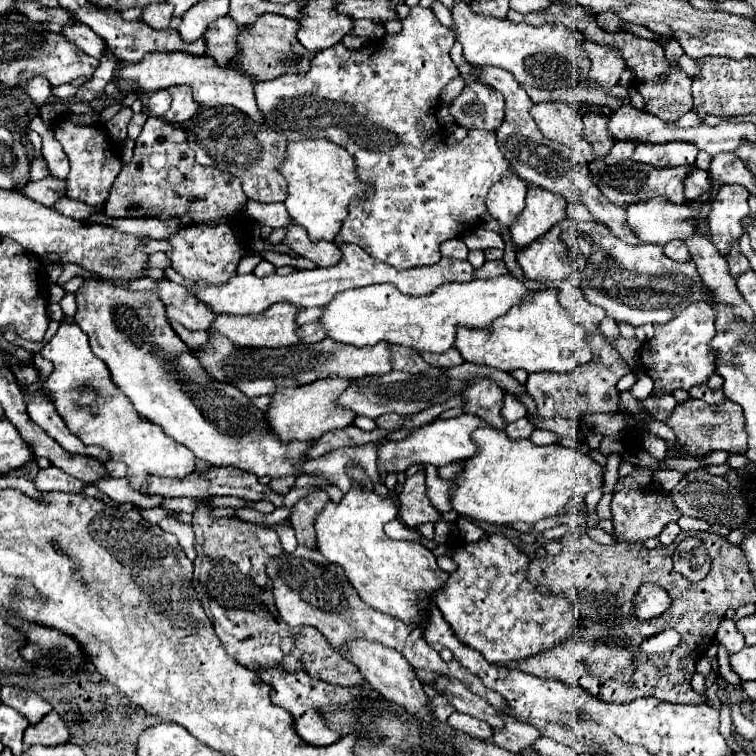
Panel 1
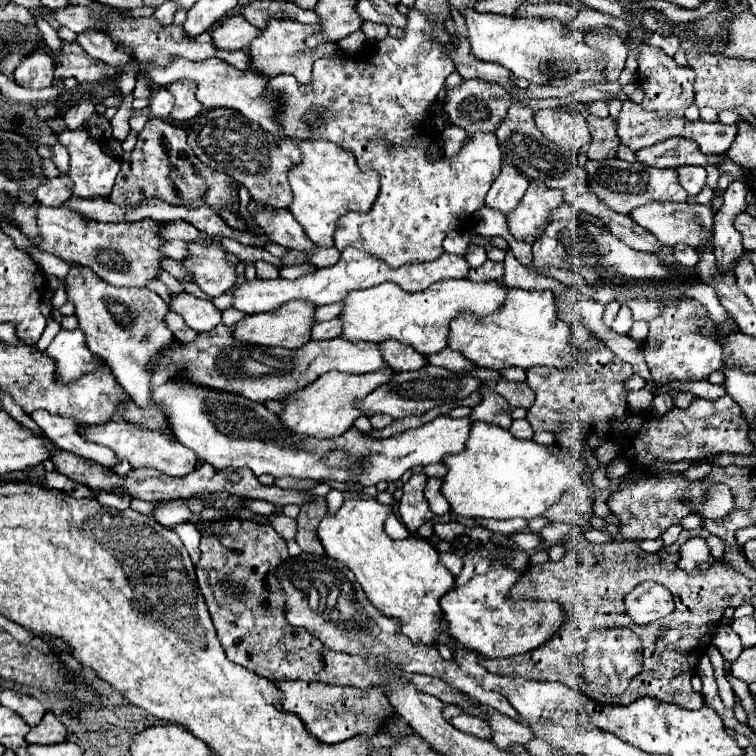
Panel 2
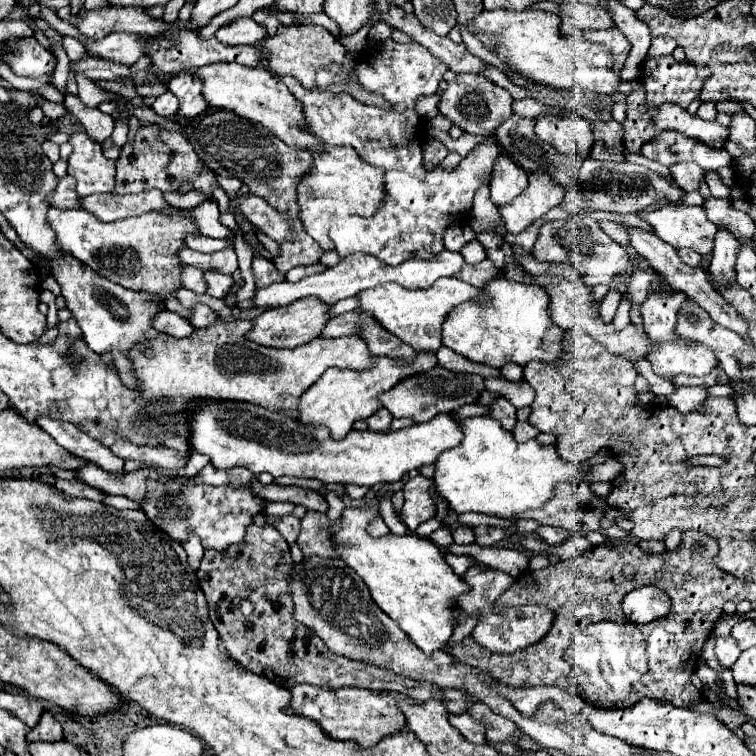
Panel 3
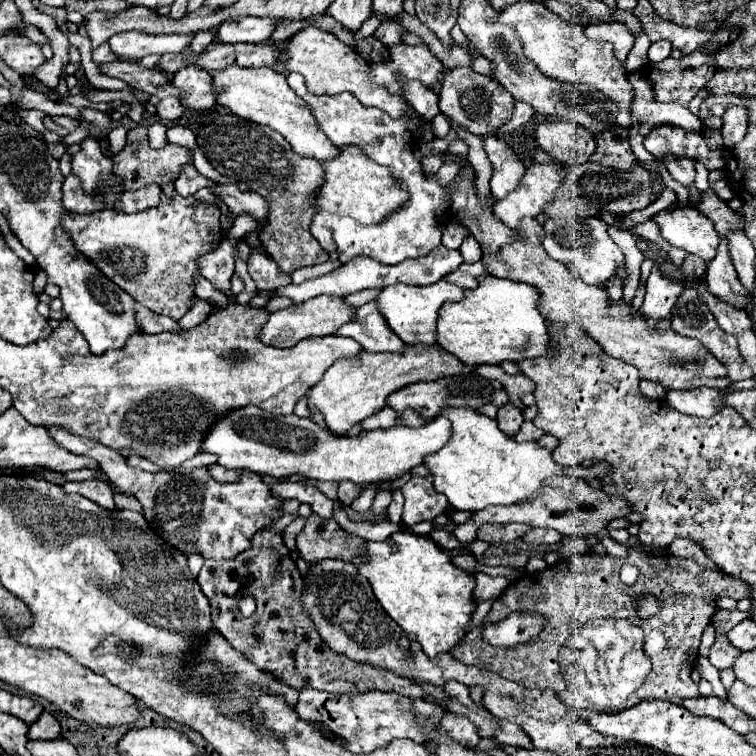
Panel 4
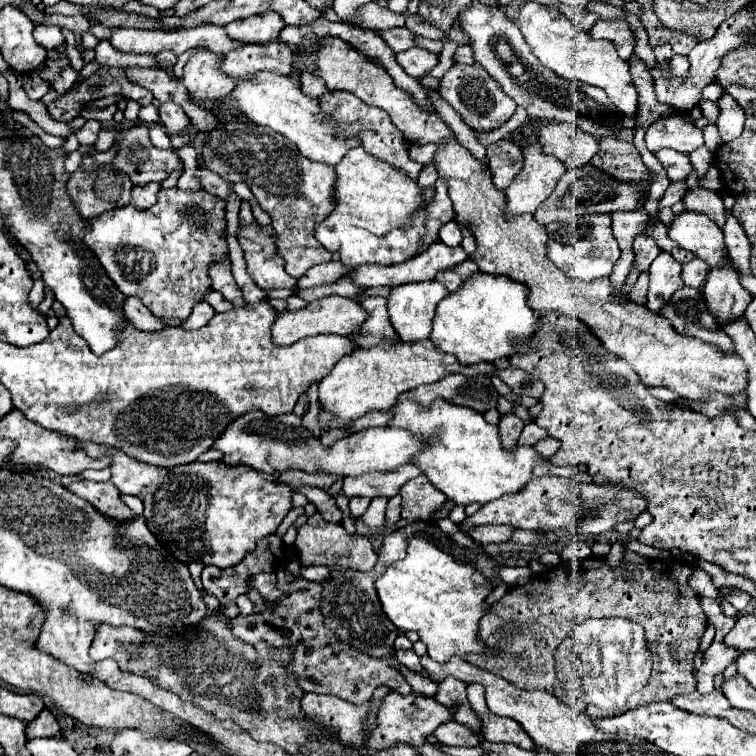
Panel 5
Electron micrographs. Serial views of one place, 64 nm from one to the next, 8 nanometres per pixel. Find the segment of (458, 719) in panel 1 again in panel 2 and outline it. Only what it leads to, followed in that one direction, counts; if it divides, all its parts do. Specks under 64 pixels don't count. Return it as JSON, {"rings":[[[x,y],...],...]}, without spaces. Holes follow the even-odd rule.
{"rings":[[[460,714],[456,718],[450,718],[450,724],[454,728],[462,730],[462,732],[468,732],[468,734],[476,736],[476,738],[490,738],[492,736],[490,726],[484,720],[476,718],[476,716],[470,716],[470,714]]]}

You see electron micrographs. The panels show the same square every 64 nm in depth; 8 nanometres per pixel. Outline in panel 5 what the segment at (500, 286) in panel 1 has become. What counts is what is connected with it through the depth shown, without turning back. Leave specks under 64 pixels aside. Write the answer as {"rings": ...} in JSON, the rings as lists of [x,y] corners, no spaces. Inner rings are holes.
{"rings":[[[438,280],[424,282],[424,284],[400,284],[400,286],[392,288],[390,294],[386,296],[388,314],[390,314],[390,322],[396,330],[396,334],[400,336],[400,340],[402,342],[426,340],[432,332],[432,318],[434,318],[434,312],[436,312],[436,304],[450,294],[452,292]]]}

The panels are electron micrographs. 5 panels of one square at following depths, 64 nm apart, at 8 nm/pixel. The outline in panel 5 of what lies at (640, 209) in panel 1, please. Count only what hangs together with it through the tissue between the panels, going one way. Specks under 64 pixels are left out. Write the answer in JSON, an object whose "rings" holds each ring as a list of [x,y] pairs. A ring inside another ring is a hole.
{"rings":[[[684,210],[674,216],[668,224],[668,236],[680,248],[690,250],[696,258],[704,260],[708,266],[720,264],[720,256],[726,254],[722,230],[708,220],[708,216]]]}

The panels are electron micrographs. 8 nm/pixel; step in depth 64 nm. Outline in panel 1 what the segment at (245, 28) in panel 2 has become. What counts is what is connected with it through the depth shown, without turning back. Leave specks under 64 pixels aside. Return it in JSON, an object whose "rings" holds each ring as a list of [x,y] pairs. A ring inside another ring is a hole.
{"rings":[[[222,16],[220,20],[214,20],[206,32],[206,56],[216,60],[216,66],[224,68],[236,54],[236,28],[240,28],[230,16]]]}

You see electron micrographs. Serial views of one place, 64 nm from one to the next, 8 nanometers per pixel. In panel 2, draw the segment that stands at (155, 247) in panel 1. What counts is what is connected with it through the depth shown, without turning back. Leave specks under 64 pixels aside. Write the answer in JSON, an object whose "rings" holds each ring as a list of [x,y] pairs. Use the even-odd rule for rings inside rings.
{"rings":[[[170,240],[164,242],[164,244],[160,246],[160,252],[177,261],[182,261],[188,257],[186,244],[181,240]]]}

